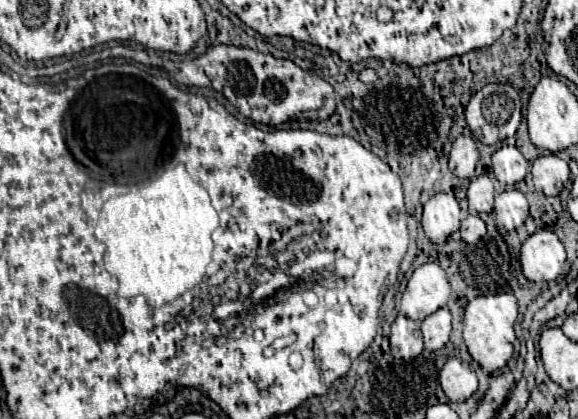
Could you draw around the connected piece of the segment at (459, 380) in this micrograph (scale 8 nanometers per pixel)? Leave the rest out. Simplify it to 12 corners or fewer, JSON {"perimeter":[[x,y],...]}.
{"perimeter":[[452,357],[440,369],[440,385],[452,403],[478,389],[476,371]]}

